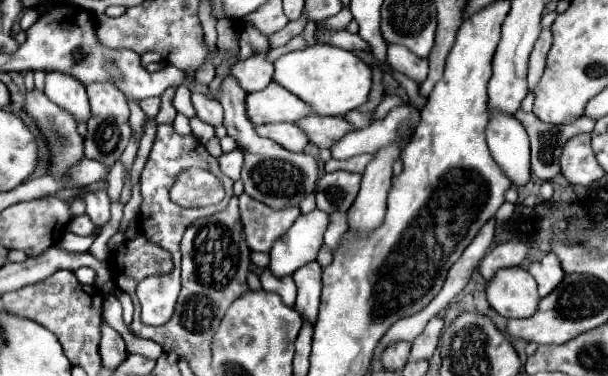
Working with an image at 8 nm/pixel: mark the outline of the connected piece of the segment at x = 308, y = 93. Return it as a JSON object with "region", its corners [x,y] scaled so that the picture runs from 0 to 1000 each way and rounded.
{"region":[[[518,117],[459,149],[452,160],[449,213],[488,261],[495,261],[502,277],[508,277],[518,303],[564,309],[604,266],[610,234],[610,186],[594,154],[587,154],[574,133]]]}

